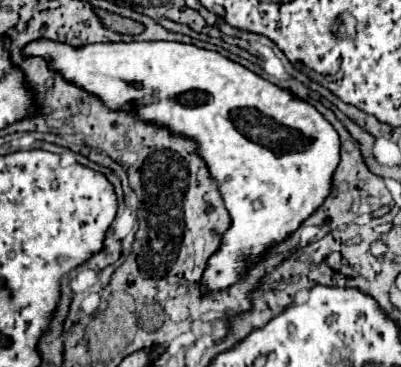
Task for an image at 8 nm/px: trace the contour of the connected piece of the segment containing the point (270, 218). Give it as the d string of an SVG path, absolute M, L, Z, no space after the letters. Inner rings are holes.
M34 39L34 41L30 41L28 45L22 47L22 55L26 55L26 57L42 57L48 63L48 69L50 71L56 71L62 79L68 79L72 85L80 87L82 91L98 97L108 109L112 109L112 111L124 109L124 111L136 115L138 119L142 119L146 123L152 123L156 127L166 127L174 135L182 135L184 139L192 139L196 143L196 147L198 147L196 151L198 151L200 159L204 159L204 165L208 167L210 175L218 181L218 187L220 187L224 205L226 205L226 209L230 211L230 217L232 217L232 227L224 233L220 251L216 251L210 257L210 261L208 261L208 267L206 267L204 277L202 277L202 291L226 289L232 283L236 283L240 279L242 271L246 269L246 265L248 265L250 259L256 261L264 253L266 247L282 241L292 231L296 231L300 227L300 223L306 217L310 217L324 203L324 199L330 193L332 173L336 171L338 161L340 161L340 139L338 139L338 133L334 131L334 127L312 105L308 105L308 103L304 103L300 99L294 99L288 91L276 87L274 83L270 83L270 81L262 79L260 75L252 73L250 69L246 69L246 67L242 67L242 65L238 65L238 63L222 57L216 51L200 49L196 45L186 45L186 43L168 43L168 41L150 41L150 43L136 43L136 41L134 43L92 43L92 45L84 45L84 47L72 47L72 45L56 43L56 41L50 41L50 39Z

